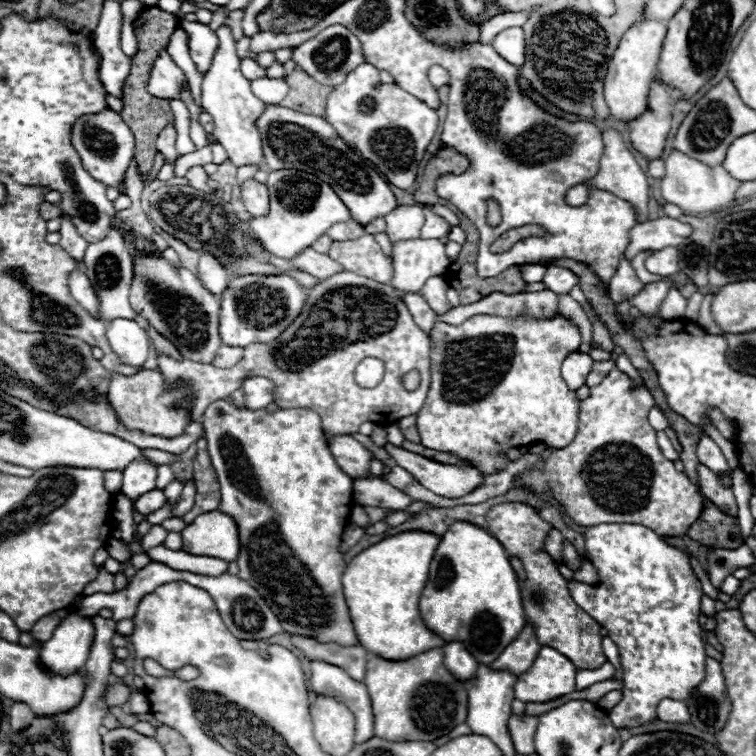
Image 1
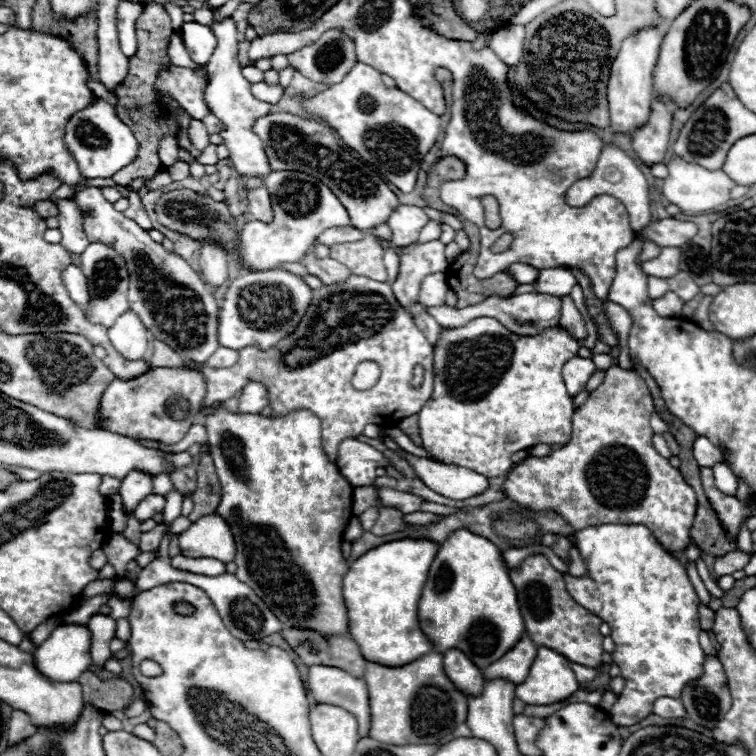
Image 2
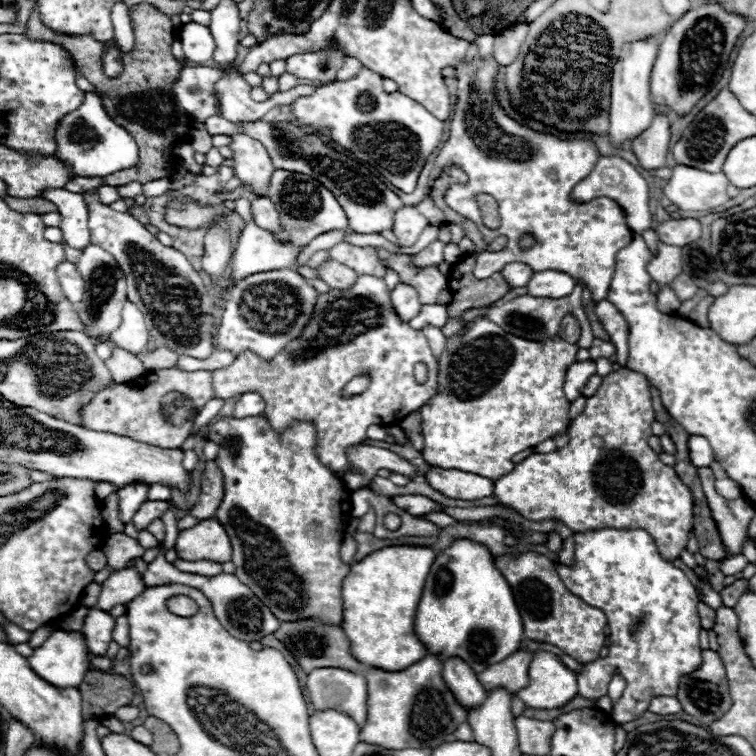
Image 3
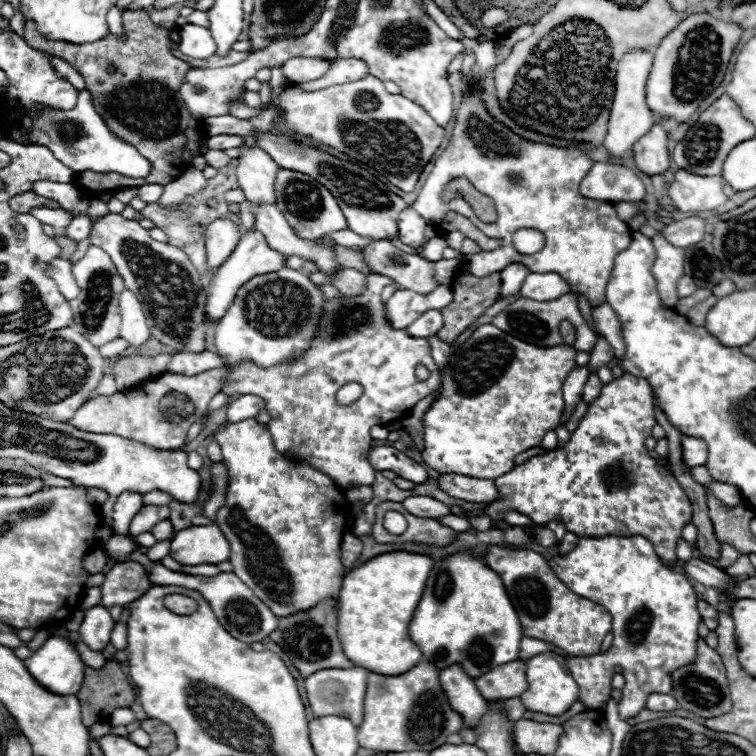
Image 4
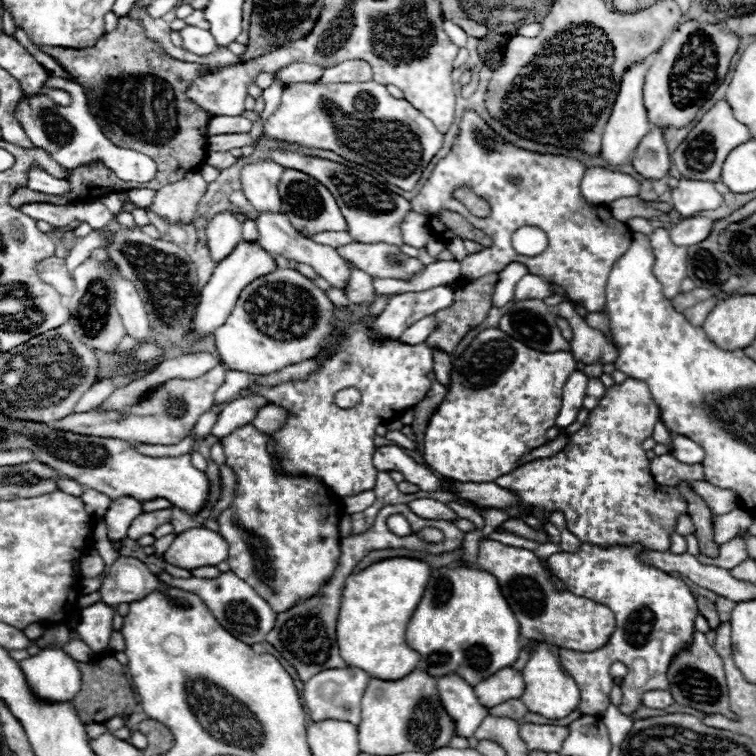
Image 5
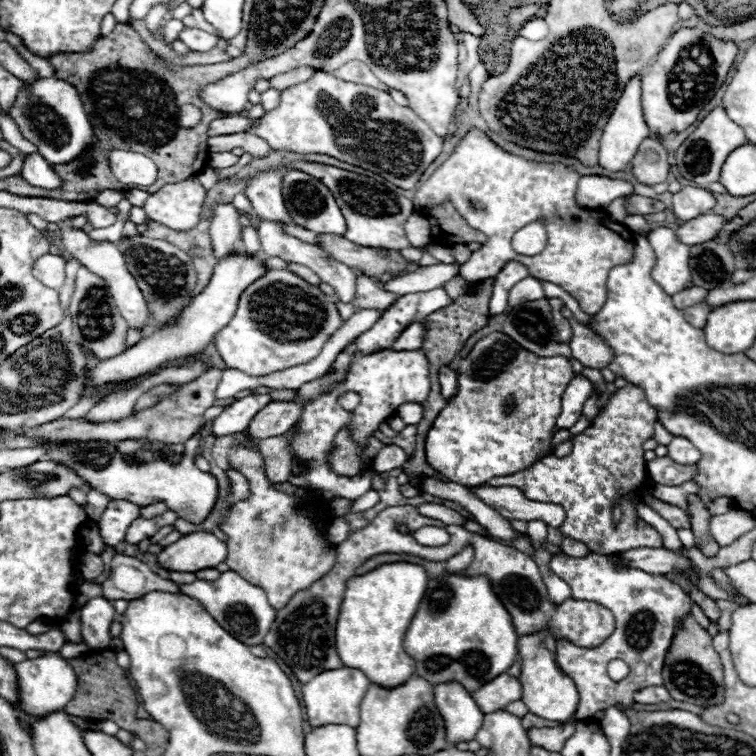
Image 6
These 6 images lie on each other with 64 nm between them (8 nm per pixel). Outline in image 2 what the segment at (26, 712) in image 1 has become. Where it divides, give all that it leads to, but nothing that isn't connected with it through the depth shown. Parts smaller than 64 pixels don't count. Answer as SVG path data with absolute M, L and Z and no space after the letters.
M12 710L12 716L10 716L10 730L8 730L8 742L14 744L14 742L20 742L28 736L32 736L36 732L32 720L28 718L28 714L20 712L20 710Z

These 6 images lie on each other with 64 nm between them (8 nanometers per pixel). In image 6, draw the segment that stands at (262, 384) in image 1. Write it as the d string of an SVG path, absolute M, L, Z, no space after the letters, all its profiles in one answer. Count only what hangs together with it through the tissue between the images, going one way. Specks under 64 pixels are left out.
M268 394L246 396L246 398L240 398L240 400L232 402L214 420L212 434L214 436L228 436L228 434L236 434L236 432L246 430L248 424L250 424L250 420L252 420L252 416L256 416L256 412L260 408L264 408L266 404L270 404L270 402L272 402L272 398Z

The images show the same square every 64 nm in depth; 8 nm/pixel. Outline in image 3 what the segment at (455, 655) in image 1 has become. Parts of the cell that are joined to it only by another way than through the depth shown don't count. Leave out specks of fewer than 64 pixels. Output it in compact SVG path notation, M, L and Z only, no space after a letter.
M458 656L452 660L444 660L444 682L452 690L452 694L460 700L460 704L470 710L472 706L478 706L486 698L486 690L478 680L478 674L464 664Z

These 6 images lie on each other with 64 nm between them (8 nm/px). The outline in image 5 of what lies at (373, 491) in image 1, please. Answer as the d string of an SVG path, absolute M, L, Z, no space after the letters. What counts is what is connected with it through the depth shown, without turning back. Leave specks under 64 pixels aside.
M418 498L408 502L408 508L412 508L412 512L416 512L416 516L424 516L424 518L432 518L432 520L454 520L458 518L446 504L434 500L434 498Z

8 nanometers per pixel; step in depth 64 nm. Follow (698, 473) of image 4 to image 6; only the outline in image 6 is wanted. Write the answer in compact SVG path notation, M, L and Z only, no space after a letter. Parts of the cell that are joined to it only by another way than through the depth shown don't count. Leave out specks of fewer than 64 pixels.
M668 456L662 458L654 458L646 464L648 476L664 486L678 486L682 482L688 482L696 476L696 466L684 466L684 464L676 464L674 460Z

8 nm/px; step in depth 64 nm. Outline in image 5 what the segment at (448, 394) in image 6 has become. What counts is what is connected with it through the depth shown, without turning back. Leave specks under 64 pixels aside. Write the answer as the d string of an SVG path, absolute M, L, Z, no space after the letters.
M434 350L434 372L436 372L436 378L438 378L444 386L448 386L450 370L452 370L450 356L448 356L444 350Z

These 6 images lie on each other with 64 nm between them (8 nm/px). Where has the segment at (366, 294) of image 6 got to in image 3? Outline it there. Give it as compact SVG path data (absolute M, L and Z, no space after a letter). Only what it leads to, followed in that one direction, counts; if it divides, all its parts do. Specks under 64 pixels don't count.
M334 260L322 262L322 264L316 268L316 272L318 272L318 276L320 276L330 288L340 288L340 290L350 288L350 286L354 284L356 276L358 276L352 268L340 264L340 262L334 262Z

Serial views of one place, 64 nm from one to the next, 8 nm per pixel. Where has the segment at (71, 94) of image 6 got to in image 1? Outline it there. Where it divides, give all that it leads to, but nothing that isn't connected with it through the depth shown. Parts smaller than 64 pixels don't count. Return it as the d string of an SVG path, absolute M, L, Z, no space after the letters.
M106 110L100 114L90 114L90 116L80 118L72 128L72 144L78 150L84 168L96 180L116 190L124 188L126 170L134 156L134 134L114 110Z

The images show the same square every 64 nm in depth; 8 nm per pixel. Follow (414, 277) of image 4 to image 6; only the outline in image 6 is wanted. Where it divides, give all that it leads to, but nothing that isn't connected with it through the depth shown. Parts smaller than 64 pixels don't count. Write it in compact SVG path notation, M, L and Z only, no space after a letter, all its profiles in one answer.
M324 236L324 242L320 246L324 246L336 260L348 264L354 270L362 270L372 278L384 276L386 272L388 274L402 272L404 268L408 268L408 264L412 264L398 250L358 246L338 236Z

